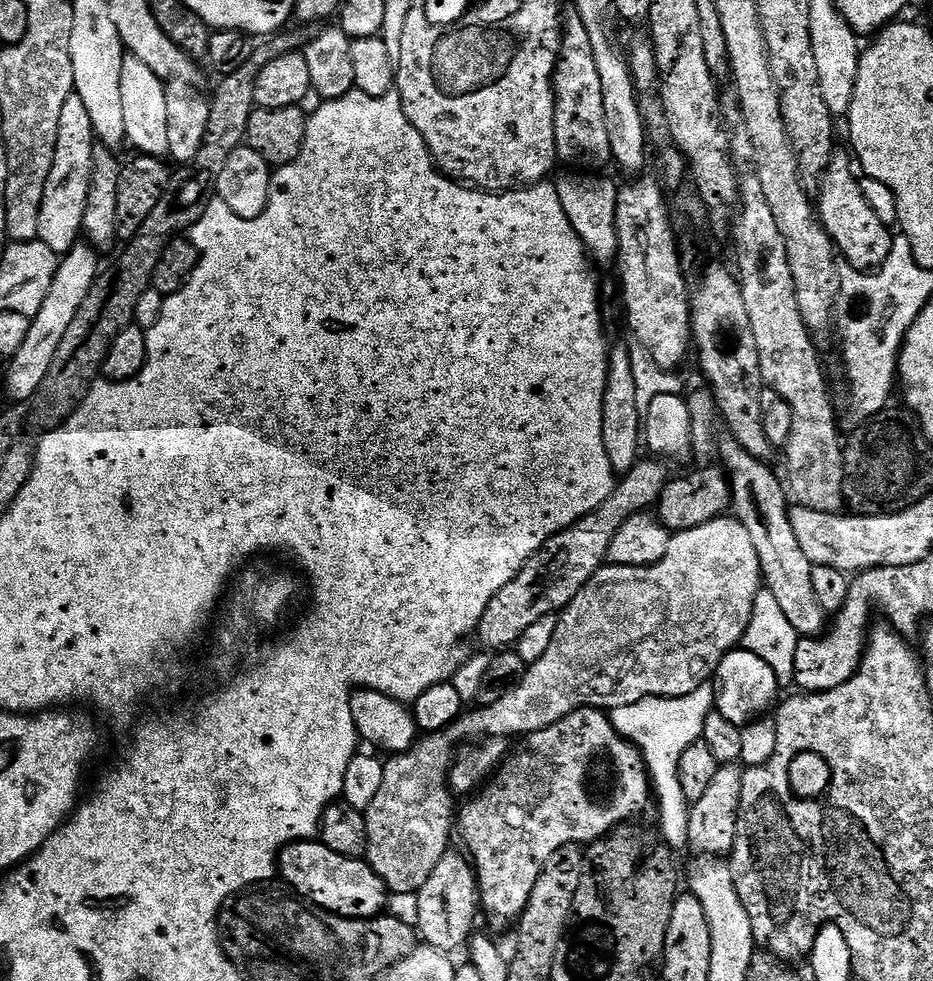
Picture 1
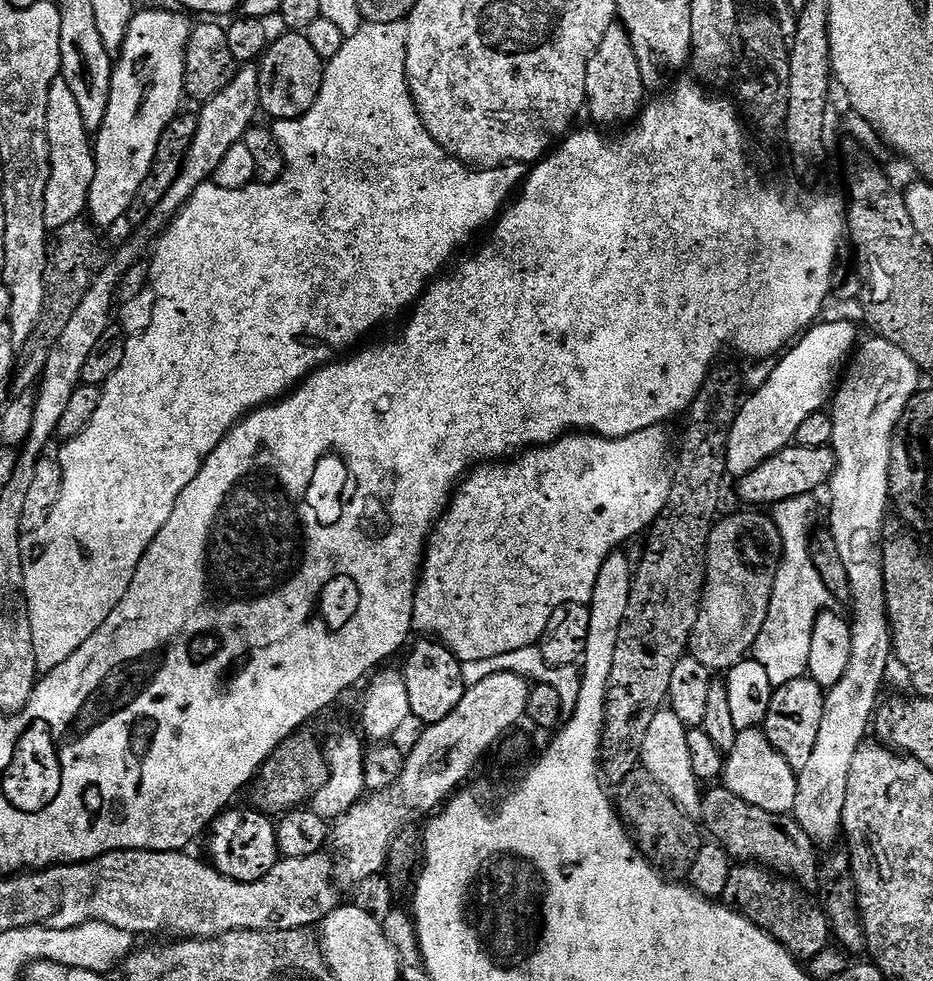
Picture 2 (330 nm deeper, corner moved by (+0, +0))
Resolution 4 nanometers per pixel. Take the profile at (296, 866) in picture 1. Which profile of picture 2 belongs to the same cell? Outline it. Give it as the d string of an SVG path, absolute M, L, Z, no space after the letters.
M232 806L221 812L210 825L210 835L207 837L208 848L212 851L210 860L216 871L223 876L229 876L238 882L254 882L265 876L276 865L277 860L281 859L276 824L271 815L255 807L236 807Z

